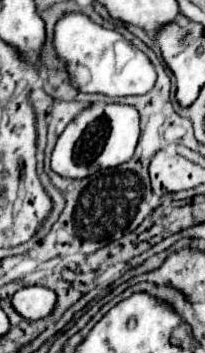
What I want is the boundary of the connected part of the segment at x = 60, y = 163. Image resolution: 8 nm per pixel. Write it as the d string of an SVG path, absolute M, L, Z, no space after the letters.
M93 103L85 107L59 135L51 155L51 169L63 177L89 177L101 169L117 167L133 157L139 139L139 113L131 105Z

